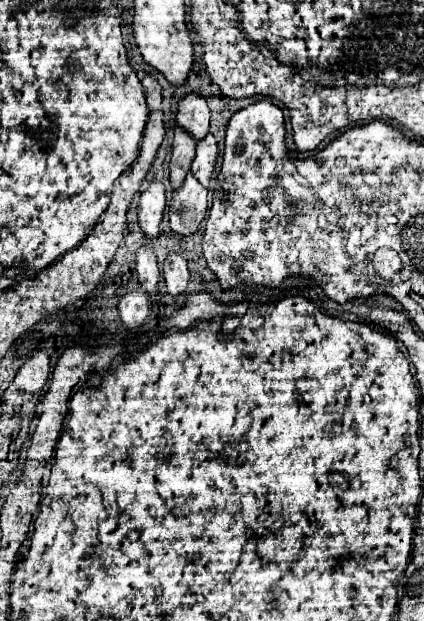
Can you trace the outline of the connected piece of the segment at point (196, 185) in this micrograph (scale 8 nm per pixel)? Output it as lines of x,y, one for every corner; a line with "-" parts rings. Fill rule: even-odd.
188,172
184,184
172,192
172,200
168,206
170,228
178,234
194,234
200,222
206,218
208,190
198,182
198,178

